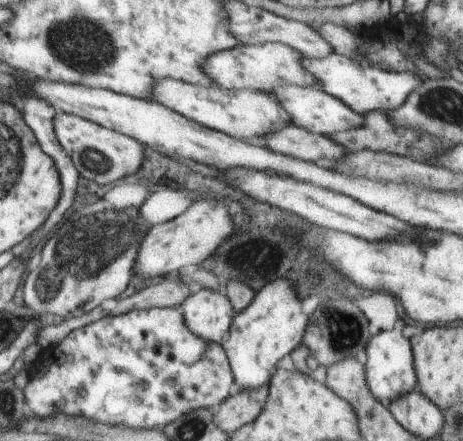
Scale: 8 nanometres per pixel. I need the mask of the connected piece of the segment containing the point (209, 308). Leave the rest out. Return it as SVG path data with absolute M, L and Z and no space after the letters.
M202 288L190 294L179 307L186 325L198 337L221 343L233 320L233 304L229 296Z

